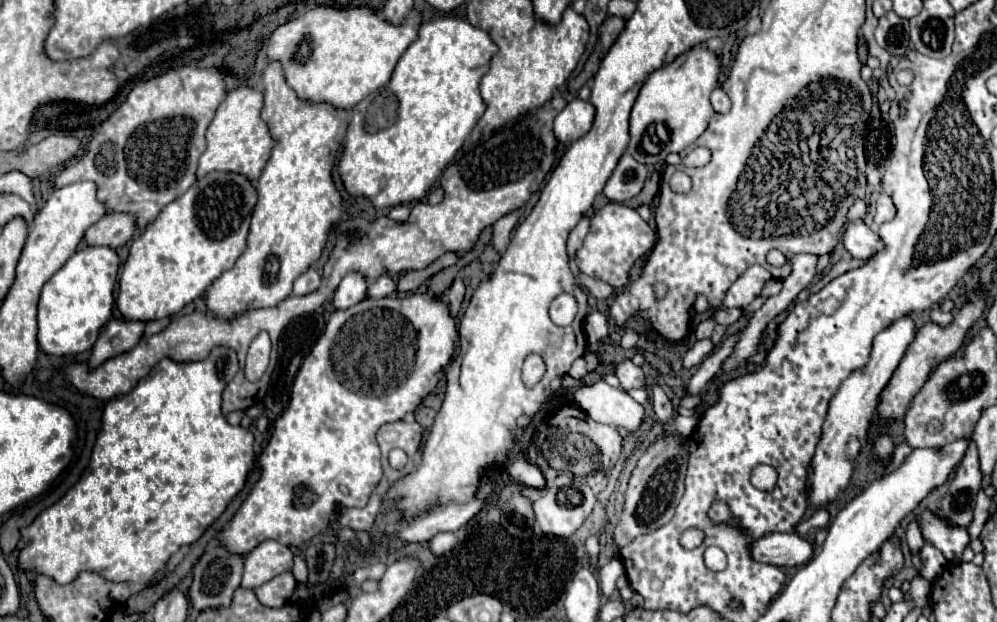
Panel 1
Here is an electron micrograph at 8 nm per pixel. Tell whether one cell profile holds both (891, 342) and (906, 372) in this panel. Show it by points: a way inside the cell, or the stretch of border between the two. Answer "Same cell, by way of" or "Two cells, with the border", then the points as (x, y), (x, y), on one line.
Two cells, with the border (885, 390), (889, 381), (891, 381), (891, 377), (893, 377), (893, 373), (895, 373), (899, 363), (903, 360), (907, 347), (915, 339), (916, 331)

